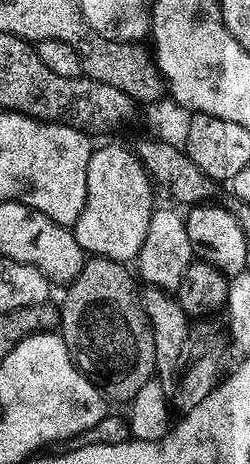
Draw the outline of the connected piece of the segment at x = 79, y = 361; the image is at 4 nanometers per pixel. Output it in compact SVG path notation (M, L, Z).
M92 256L85 259L82 270L78 274L78 278L74 278L72 283L67 285L66 291L68 292L64 296L64 304L59 305L60 309L60 327L59 331L62 333L62 339L64 344L68 348L69 354L72 359L75 360L77 368L104 393L105 397L109 401L115 402L115 400L124 400L124 402L130 402L134 398L134 394L138 394L138 390L142 390L142 386L146 386L148 380L153 379L156 372L156 351L154 350L154 334L152 333L152 327L148 321L148 316L144 312L144 305L142 303L142 292L138 285L138 280L131 271L127 272L125 265L119 260L108 260L104 256Z

